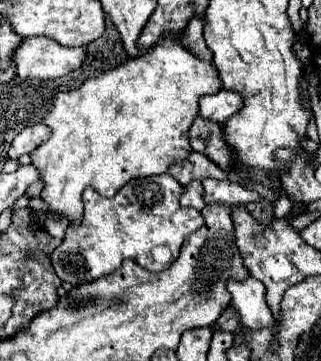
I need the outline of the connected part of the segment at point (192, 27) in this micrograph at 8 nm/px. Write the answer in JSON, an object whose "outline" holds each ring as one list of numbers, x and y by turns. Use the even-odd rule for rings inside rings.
{"outline":[[195,17,187,23,183,35,181,35,181,45,185,49,189,49,197,59,203,59,203,61,213,61,213,55,209,51,209,47,205,47,205,39,203,39,203,27,201,27,201,19]]}

